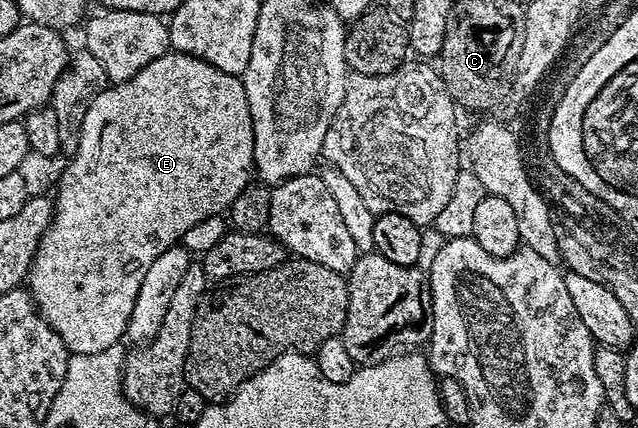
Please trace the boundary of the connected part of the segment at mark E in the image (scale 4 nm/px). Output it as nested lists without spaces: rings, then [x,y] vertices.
[[[175,52],[163,54],[158,60],[146,64],[146,68],[142,68],[142,72],[138,72],[130,80],[109,85],[97,98],[92,99],[80,125],[76,152],[67,159],[60,181],[54,190],[52,223],[40,238],[26,277],[26,289],[40,317],[46,324],[50,324],[50,328],[54,328],[54,332],[58,334],[69,352],[76,356],[102,352],[117,345],[121,341],[120,337],[123,339],[127,335],[130,312],[134,312],[134,300],[138,298],[138,288],[142,288],[142,280],[150,264],[154,264],[154,260],[158,260],[162,252],[177,245],[194,224],[201,223],[207,217],[223,215],[228,207],[234,204],[238,192],[242,192],[242,188],[250,184],[254,174],[253,160],[254,130],[243,81],[237,75],[218,72],[218,68],[206,64],[201,58],[195,58],[193,54]]]

